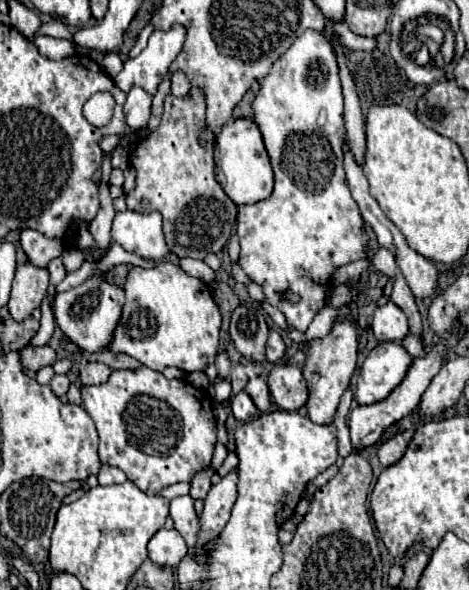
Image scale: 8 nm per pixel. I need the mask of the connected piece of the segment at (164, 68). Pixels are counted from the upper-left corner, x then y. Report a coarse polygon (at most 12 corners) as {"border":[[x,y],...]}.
{"border":[[184,27],[154,29],[146,49],[124,63],[114,83],[156,93],[186,39]]}

